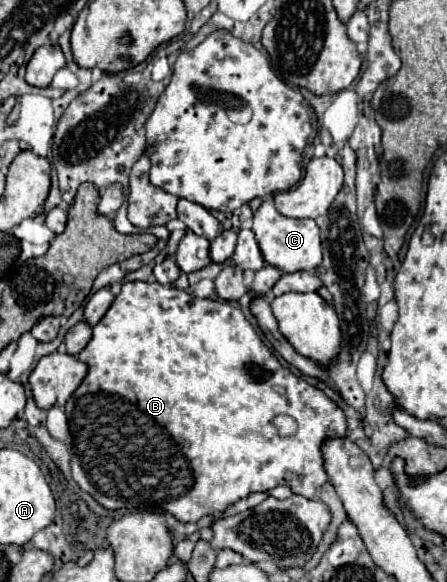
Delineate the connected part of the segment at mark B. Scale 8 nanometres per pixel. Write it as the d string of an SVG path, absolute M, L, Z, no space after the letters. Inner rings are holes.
M126 282L122 286L122 292L114 298L112 306L104 314L104 318L94 326L92 340L88 346L78 354L78 358L88 366L88 374L82 380L82 384L76 388L76 392L66 402L66 416L72 432L72 476L78 482L78 486L88 492L100 506L106 510L152 510L162 508L170 512L180 522L198 522L202 516L212 512L224 512L230 504L234 504L240 498L246 498L250 492L264 492L272 490L274 486L286 484L292 488L294 494L302 494L306 498L312 498L314 492L328 482L324 460L322 460L322 444L330 438L344 438L346 436L346 414L344 410L330 400L320 388L308 384L306 380L294 376L290 370L286 370L276 356L268 350L268 346L262 342L258 332L252 328L252 324L244 318L240 308L230 306L228 302L216 302L216 300L200 300L194 294L188 294L174 286L162 286L158 282ZM278 388L284 392L280 394ZM288 414L298 420L298 432L294 438L282 438L278 436L276 428L270 424L274 416Z

